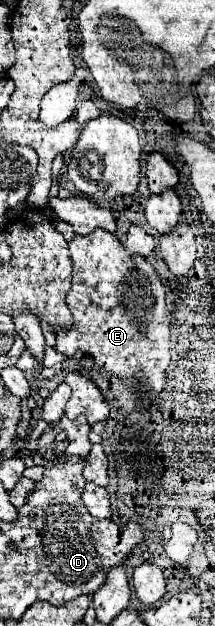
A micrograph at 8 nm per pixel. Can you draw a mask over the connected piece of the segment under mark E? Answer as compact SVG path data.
M96 229L90 235L76 235L68 249L74 263L72 289L68 293L74 325L66 333L56 333L56 351L70 357L76 349L82 349L110 375L134 375L138 383L148 387L150 397L158 395L170 383L166 379L166 361L170 361L170 311L164 307L164 287L158 273L144 257L130 257L122 243L104 229Z

